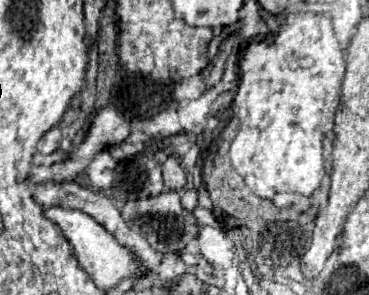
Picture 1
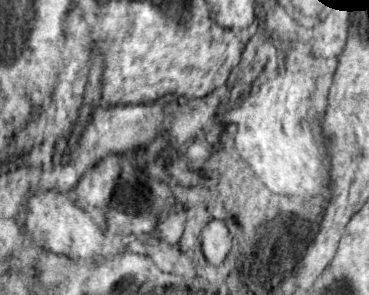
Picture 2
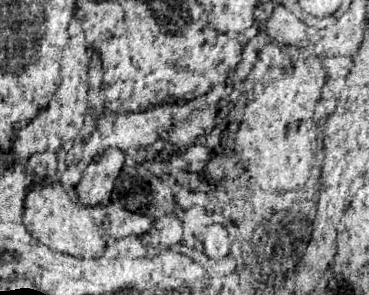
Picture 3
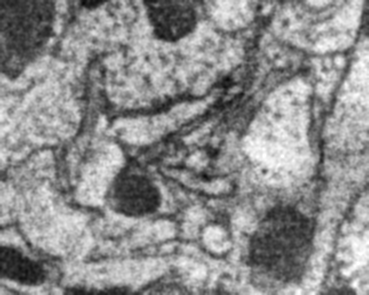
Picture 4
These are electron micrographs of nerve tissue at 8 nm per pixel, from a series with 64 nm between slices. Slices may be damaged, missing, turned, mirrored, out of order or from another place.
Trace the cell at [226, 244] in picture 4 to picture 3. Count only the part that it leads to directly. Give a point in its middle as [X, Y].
[214, 237]

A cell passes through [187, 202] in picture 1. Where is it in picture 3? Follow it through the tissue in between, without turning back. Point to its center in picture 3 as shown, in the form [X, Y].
[166, 231]

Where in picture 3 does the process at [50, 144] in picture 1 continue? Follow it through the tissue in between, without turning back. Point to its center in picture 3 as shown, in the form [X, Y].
[52, 217]

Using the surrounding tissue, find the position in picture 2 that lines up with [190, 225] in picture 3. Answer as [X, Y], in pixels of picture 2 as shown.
[190, 224]

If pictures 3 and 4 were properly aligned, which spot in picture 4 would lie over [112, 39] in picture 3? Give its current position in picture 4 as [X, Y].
[110, 38]

